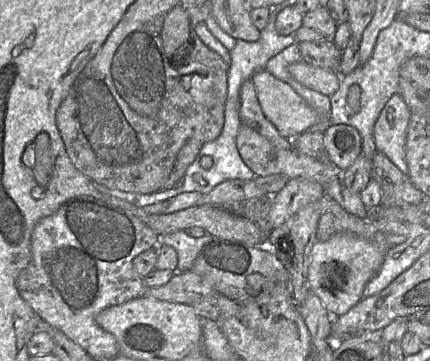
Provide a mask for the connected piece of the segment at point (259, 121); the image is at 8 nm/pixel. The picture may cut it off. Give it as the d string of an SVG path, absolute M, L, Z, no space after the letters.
M247 80L242 84L240 102L240 120L242 124L257 130L262 136L281 148L291 147L291 140L282 137L263 114L252 80Z

